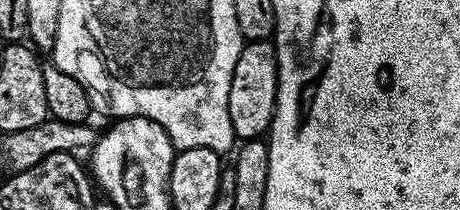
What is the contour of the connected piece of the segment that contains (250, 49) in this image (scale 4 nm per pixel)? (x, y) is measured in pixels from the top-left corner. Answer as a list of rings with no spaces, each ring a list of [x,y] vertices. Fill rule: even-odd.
[[[250,40],[239,54],[239,62],[235,62],[235,70],[231,74],[231,94],[229,95],[229,113],[234,137],[238,141],[256,140],[264,137],[273,124],[273,115],[277,109],[277,50],[269,40]]]

